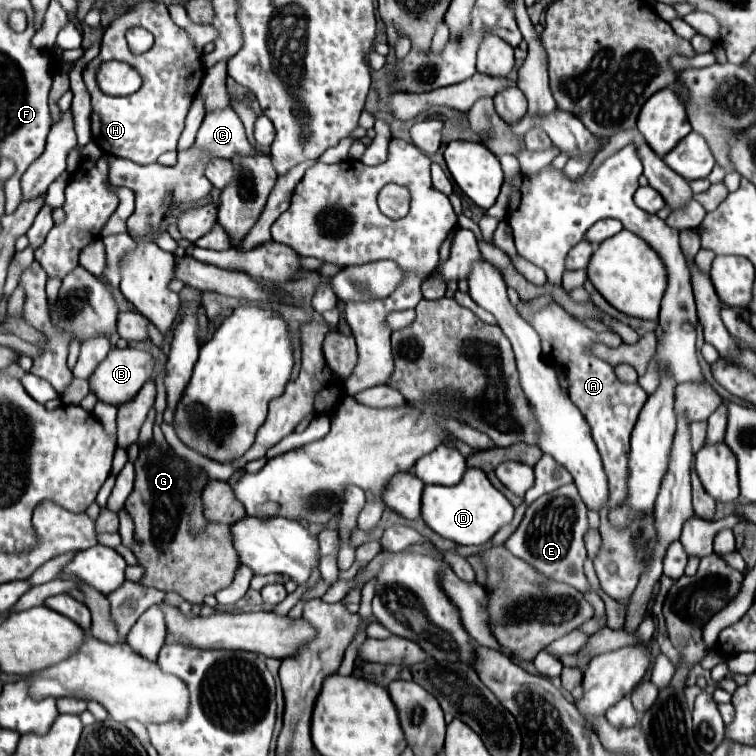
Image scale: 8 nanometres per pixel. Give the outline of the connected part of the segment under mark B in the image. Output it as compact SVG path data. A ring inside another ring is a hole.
M113 348L107 354L107 358L97 366L93 376L89 376L89 390L97 396L99 402L121 406L141 390L141 386L151 378L151 372L153 372L153 358L149 352L137 348L125 348L125 350Z

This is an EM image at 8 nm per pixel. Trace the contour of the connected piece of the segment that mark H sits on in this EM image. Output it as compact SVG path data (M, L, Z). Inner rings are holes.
M139 2L123 16L115 18L105 30L101 40L101 52L87 64L83 80L91 94L91 134L93 142L113 156L133 160L135 164L151 164L163 152L177 150L177 140L185 128L185 116L191 108L193 96L205 76L205 66L201 64L201 54L189 34L173 24L163 2ZM141 26L149 30L155 38L153 46L143 54L133 54L125 40L125 30ZM119 60L127 62L141 74L141 88L129 96L107 96L97 84L97 72L103 62Z

